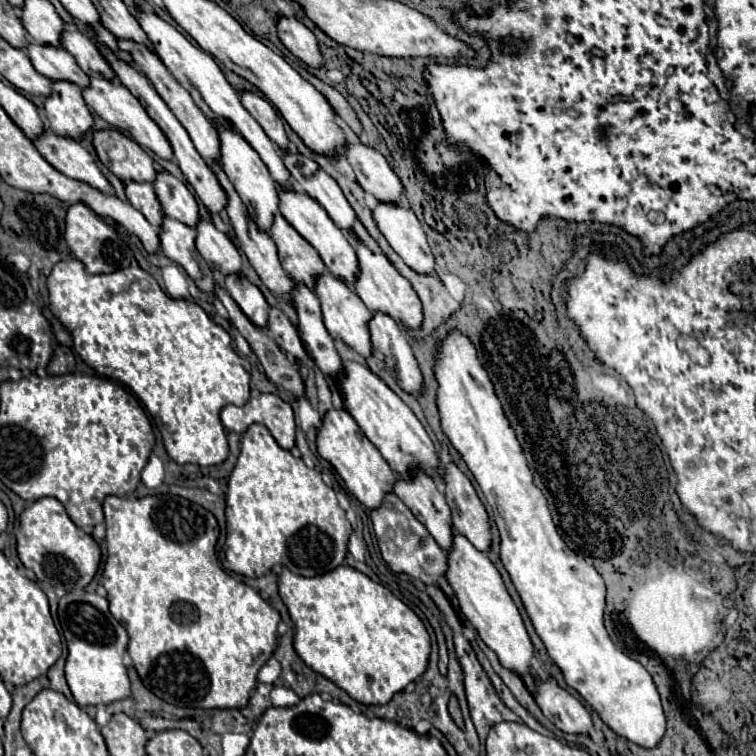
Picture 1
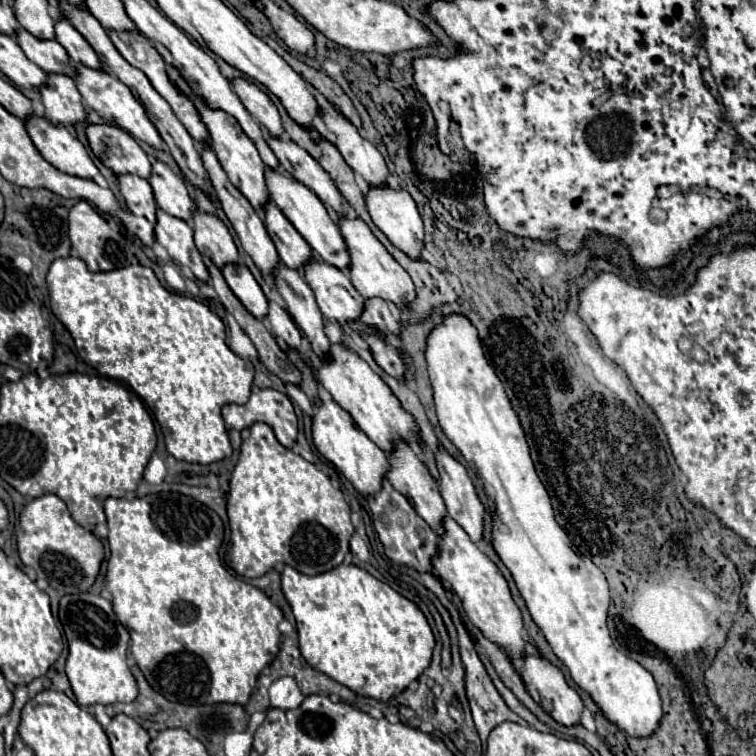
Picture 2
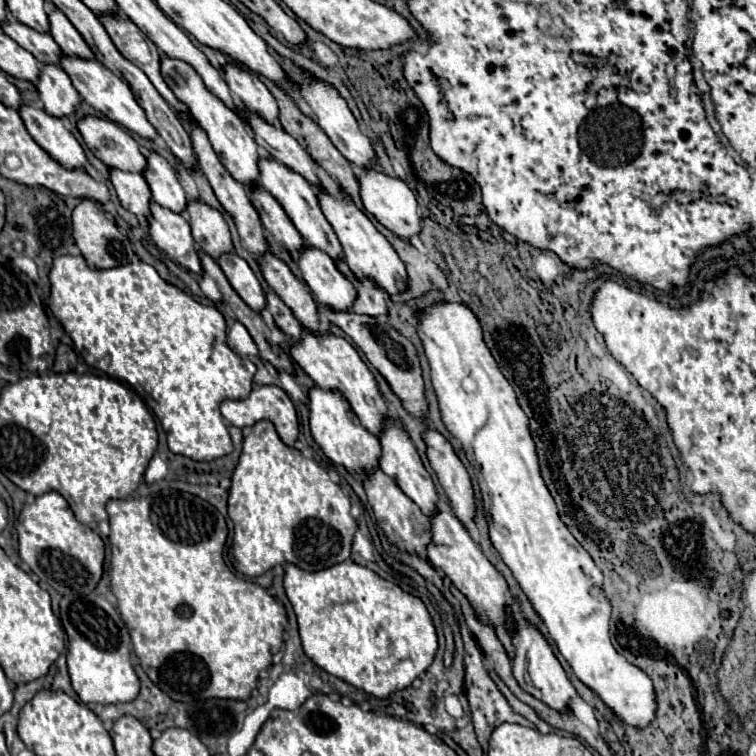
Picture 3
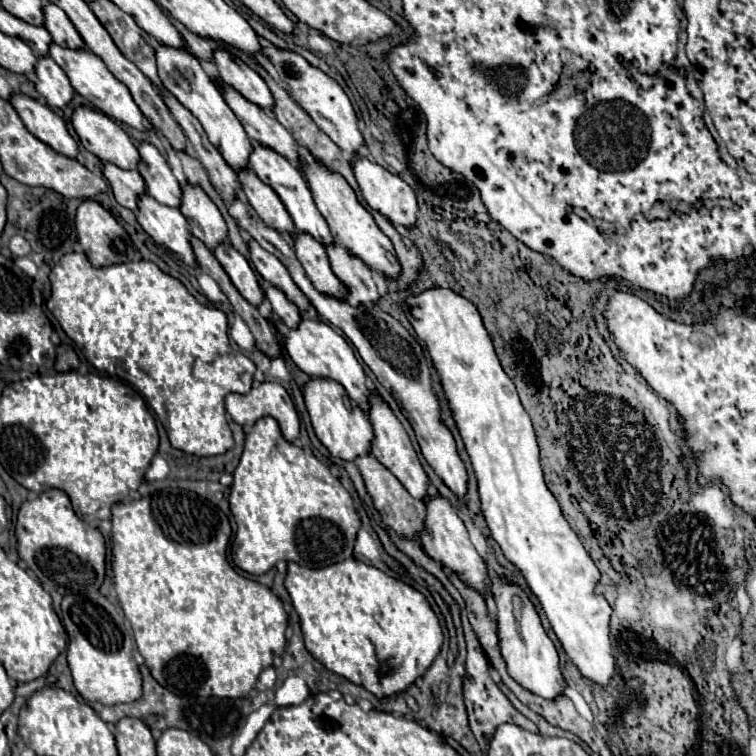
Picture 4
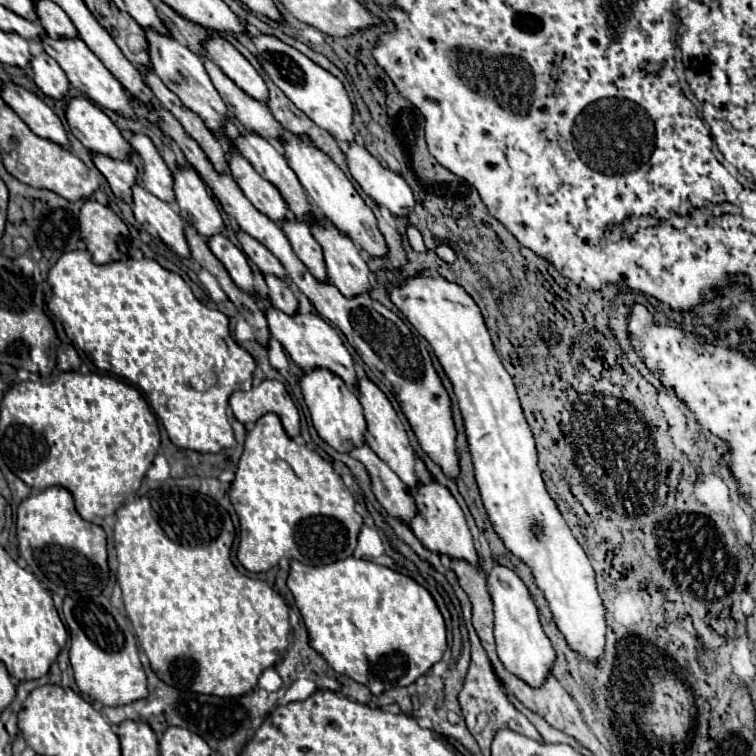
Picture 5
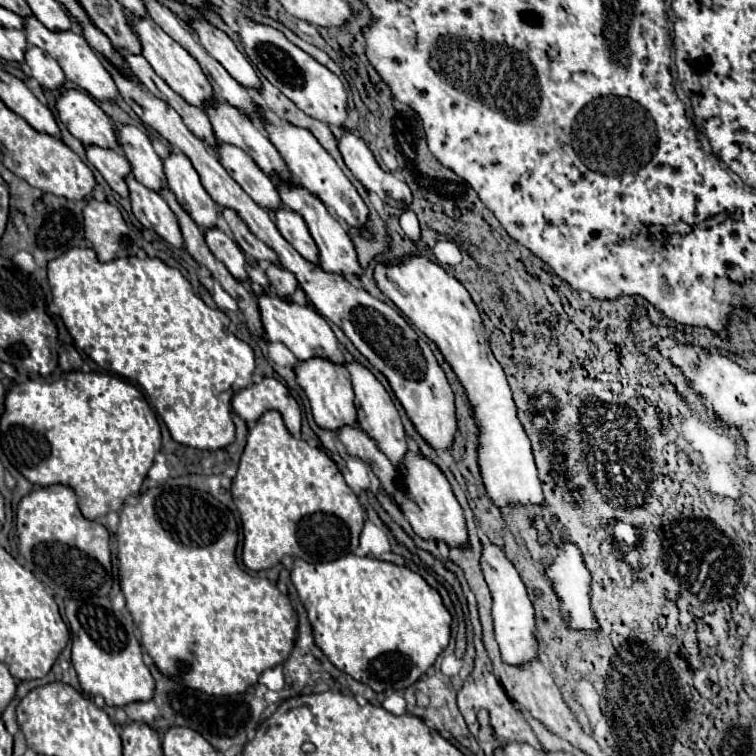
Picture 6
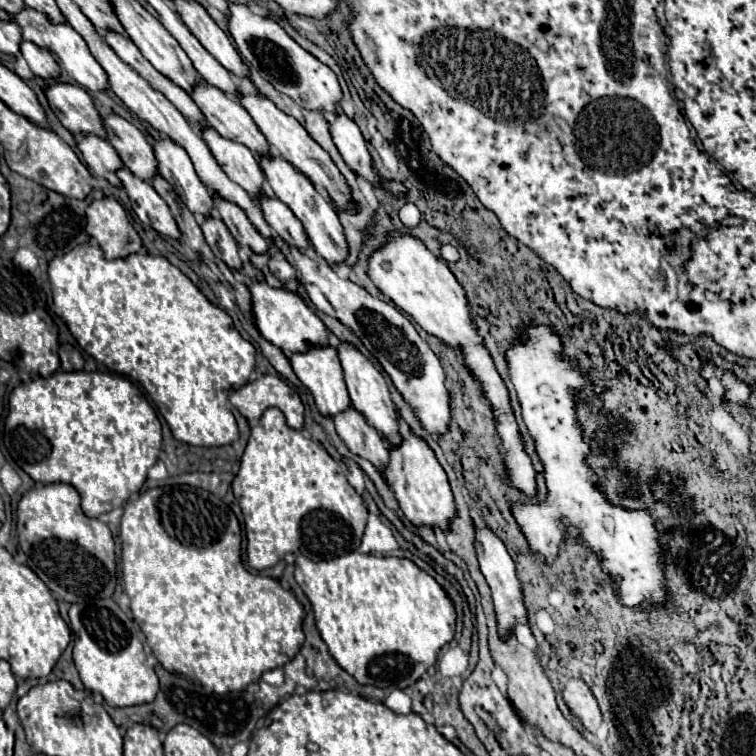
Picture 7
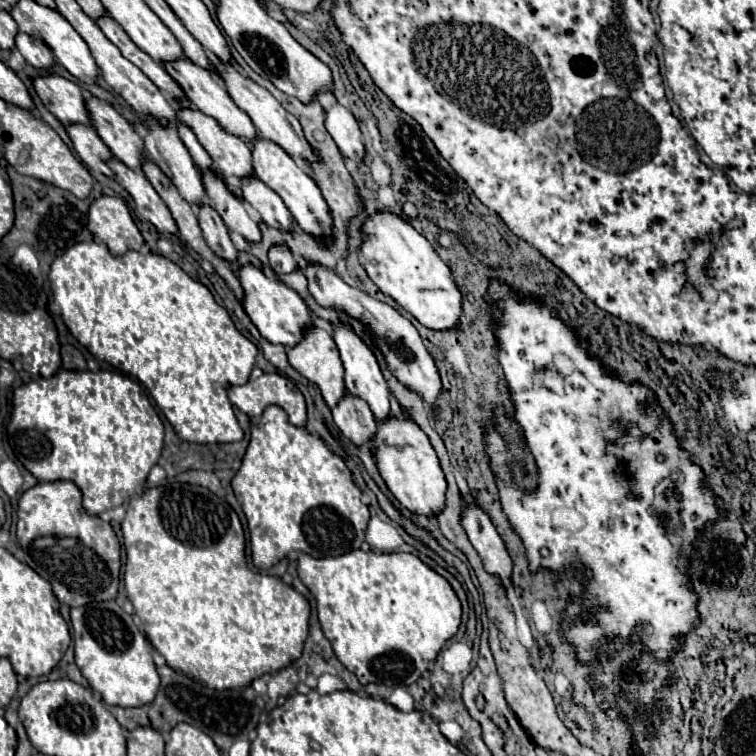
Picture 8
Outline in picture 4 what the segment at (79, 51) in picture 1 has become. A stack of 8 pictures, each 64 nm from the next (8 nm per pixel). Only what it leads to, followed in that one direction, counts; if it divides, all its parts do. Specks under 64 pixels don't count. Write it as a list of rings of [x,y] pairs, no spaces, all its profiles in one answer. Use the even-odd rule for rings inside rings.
[[[52,2],[44,6],[44,28],[50,32],[56,44],[68,44],[68,48],[84,48],[84,40],[80,38],[74,24],[68,20],[64,10]]]

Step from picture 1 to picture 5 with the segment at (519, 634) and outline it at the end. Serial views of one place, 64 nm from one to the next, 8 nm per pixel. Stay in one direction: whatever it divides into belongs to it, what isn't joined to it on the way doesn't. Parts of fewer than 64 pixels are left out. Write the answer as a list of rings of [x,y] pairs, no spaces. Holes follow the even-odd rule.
[[[432,476],[428,482],[418,482],[418,486],[412,490],[418,514],[410,520],[410,528],[416,534],[416,538],[430,550],[438,554],[448,554],[450,558],[464,558],[468,562],[478,562],[478,554],[472,544],[472,534],[468,530],[466,518],[454,496],[446,486],[436,482]]]

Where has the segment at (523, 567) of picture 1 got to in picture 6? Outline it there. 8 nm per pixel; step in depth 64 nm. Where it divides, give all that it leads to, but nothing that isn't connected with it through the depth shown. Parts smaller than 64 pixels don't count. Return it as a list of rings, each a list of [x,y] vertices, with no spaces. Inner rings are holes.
[[[408,254],[398,264],[378,262],[374,266],[374,282],[382,294],[412,320],[418,330],[436,342],[448,364],[454,368],[458,380],[462,382],[470,398],[472,412],[480,422],[478,460],[482,482],[490,500],[496,506],[506,506],[510,502],[542,504],[544,496],[536,474],[530,440],[518,422],[506,374],[492,356],[480,314],[476,312],[468,290],[440,264],[432,262],[424,254]],[[564,544],[556,552],[556,560],[548,568],[548,578],[554,582],[568,626],[576,630],[598,630],[588,598],[590,572],[574,544]]]

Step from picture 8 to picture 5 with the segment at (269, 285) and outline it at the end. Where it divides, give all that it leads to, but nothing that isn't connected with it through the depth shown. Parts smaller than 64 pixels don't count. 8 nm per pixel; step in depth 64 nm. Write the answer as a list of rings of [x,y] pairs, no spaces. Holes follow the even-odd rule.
[[[270,306],[270,308],[266,308],[266,320],[268,320],[270,336],[276,338],[286,348],[286,352],[292,356],[292,360],[302,370],[328,368],[334,374],[338,374],[350,388],[356,388],[356,380],[358,378],[356,378],[356,372],[354,372],[354,366],[352,366],[350,352],[342,344],[342,340],[336,334],[336,330],[328,322],[324,322],[316,312],[310,312],[310,314],[296,312],[296,314],[290,316],[290,314],[286,314],[286,312]]]

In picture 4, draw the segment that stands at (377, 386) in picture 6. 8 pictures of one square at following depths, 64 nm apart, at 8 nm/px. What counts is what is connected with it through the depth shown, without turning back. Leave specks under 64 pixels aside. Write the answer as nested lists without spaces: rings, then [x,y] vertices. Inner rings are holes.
[[[372,394],[370,396],[370,410],[368,410],[368,420],[374,428],[374,438],[372,438],[372,444],[370,444],[370,452],[402,482],[402,486],[418,500],[424,500],[428,496],[428,476],[410,444],[410,438],[406,434],[406,430],[402,428],[400,420],[394,416],[394,412],[390,410],[390,406],[378,396],[378,394]]]

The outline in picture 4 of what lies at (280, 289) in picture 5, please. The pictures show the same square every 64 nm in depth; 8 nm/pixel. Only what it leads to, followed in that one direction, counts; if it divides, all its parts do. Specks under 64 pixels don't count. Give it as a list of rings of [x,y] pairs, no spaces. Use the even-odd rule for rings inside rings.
[[[268,284],[266,296],[272,304],[274,314],[280,316],[280,320],[284,320],[284,324],[288,324],[288,328],[296,328],[296,320],[300,320],[298,306],[292,300],[288,300],[288,296],[274,284]]]

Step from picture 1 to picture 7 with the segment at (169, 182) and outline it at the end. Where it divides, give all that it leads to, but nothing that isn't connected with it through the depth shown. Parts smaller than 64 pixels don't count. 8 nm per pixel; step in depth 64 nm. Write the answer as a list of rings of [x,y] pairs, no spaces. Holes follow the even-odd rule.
[[[114,112],[102,116],[102,124],[106,128],[108,142],[114,146],[124,166],[142,180],[152,180],[158,168],[152,146],[146,140],[146,136],[134,124],[130,124]]]

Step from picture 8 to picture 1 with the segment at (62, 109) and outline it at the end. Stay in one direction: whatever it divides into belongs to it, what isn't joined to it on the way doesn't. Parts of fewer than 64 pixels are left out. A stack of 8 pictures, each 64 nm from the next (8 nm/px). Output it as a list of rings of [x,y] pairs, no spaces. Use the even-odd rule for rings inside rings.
[[[96,130],[92,144],[100,162],[122,182],[154,182],[156,170],[152,158],[120,130]]]

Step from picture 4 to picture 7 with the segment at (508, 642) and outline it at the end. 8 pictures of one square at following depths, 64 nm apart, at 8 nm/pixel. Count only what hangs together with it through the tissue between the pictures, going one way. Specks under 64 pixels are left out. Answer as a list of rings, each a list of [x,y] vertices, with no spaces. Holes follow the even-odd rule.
[[[482,522],[482,524],[474,524],[474,546],[476,546],[476,554],[478,554],[478,562],[480,562],[480,570],[486,578],[486,582],[492,588],[492,596],[494,596],[494,606],[496,606],[496,616],[498,616],[498,624],[500,624],[500,636],[508,638],[508,634],[514,630],[514,624],[518,620],[528,622],[526,618],[526,608],[522,604],[522,590],[520,590],[520,582],[516,578],[516,570],[514,570],[514,562],[504,546],[504,542]]]

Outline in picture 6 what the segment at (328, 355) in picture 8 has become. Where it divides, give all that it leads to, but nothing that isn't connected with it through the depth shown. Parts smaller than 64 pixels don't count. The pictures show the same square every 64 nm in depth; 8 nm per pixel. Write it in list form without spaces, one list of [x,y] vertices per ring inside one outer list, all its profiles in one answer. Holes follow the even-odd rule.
[[[314,356],[308,360],[298,360],[296,364],[296,380],[304,388],[310,406],[312,406],[312,416],[322,428],[338,430],[342,424],[354,424],[356,422],[356,408],[354,408],[354,394],[352,386],[348,380],[348,372],[344,366],[324,358],[324,356]]]

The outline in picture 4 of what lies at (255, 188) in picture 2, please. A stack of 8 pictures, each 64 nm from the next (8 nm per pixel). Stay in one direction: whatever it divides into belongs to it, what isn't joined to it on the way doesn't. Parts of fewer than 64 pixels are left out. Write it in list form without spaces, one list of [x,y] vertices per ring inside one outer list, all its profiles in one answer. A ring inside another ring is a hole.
[[[164,44],[156,46],[156,62],[158,62],[158,76],[164,84],[164,88],[170,90],[200,120],[210,142],[222,152],[224,160],[234,170],[248,166],[248,154],[252,150],[252,144],[250,144],[242,124],[238,122],[234,112],[228,108],[228,104],[222,100],[218,88],[210,80],[210,76],[204,72],[202,62],[184,48],[172,48],[172,46],[164,46]]]

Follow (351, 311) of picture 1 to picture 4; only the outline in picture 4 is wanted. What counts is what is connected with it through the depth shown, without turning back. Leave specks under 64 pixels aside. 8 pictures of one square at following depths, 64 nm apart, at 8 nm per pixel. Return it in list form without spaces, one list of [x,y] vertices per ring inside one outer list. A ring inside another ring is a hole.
[[[294,232],[292,242],[294,242],[296,256],[298,256],[300,264],[304,266],[310,282],[324,294],[344,298],[346,292],[344,292],[340,280],[330,270],[328,256],[324,256],[326,254],[324,246],[314,236],[308,236],[306,232]]]

